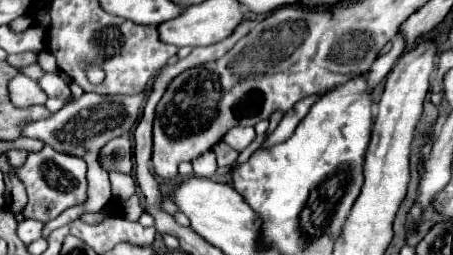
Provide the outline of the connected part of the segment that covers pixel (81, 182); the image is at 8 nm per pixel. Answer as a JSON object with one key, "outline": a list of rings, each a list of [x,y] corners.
{"outline":[[[45,145],[39,153],[29,153],[25,165],[17,171],[17,175],[25,183],[29,195],[29,203],[23,211],[25,219],[37,219],[41,223],[47,223],[59,213],[63,213],[67,207],[73,207],[85,201],[87,197],[87,179],[83,179],[83,159],[55,151],[51,145]]]}

